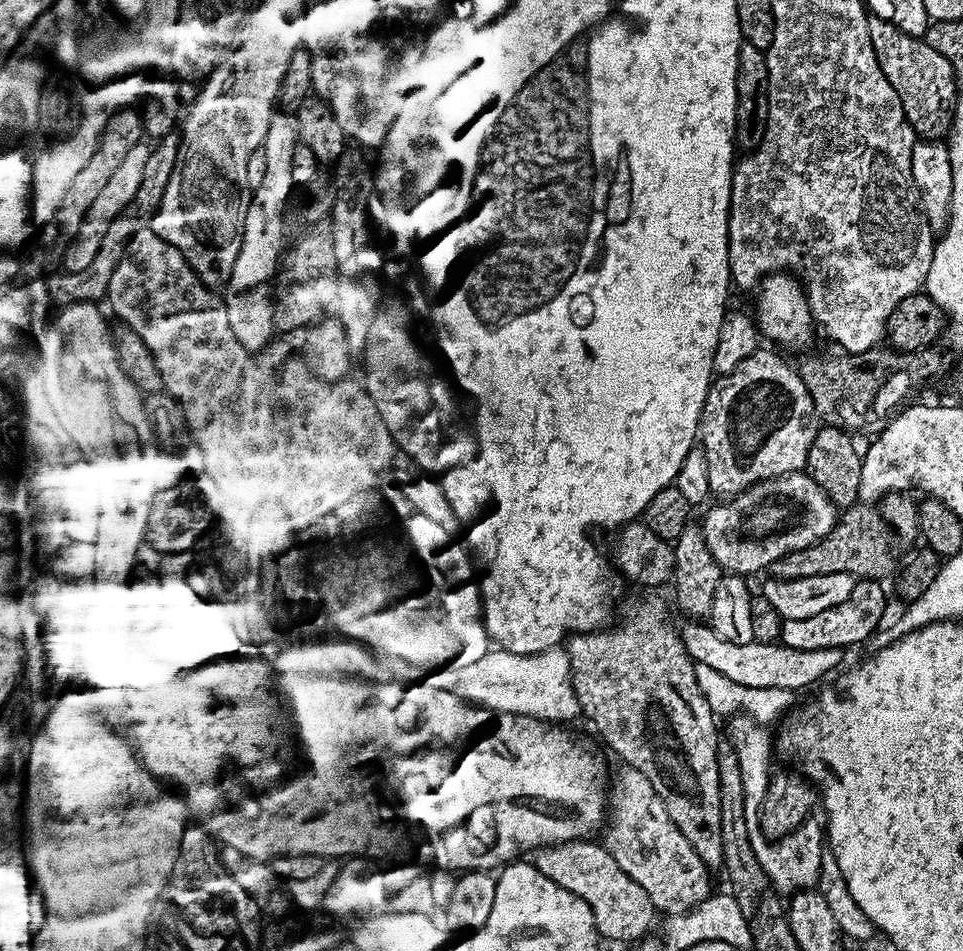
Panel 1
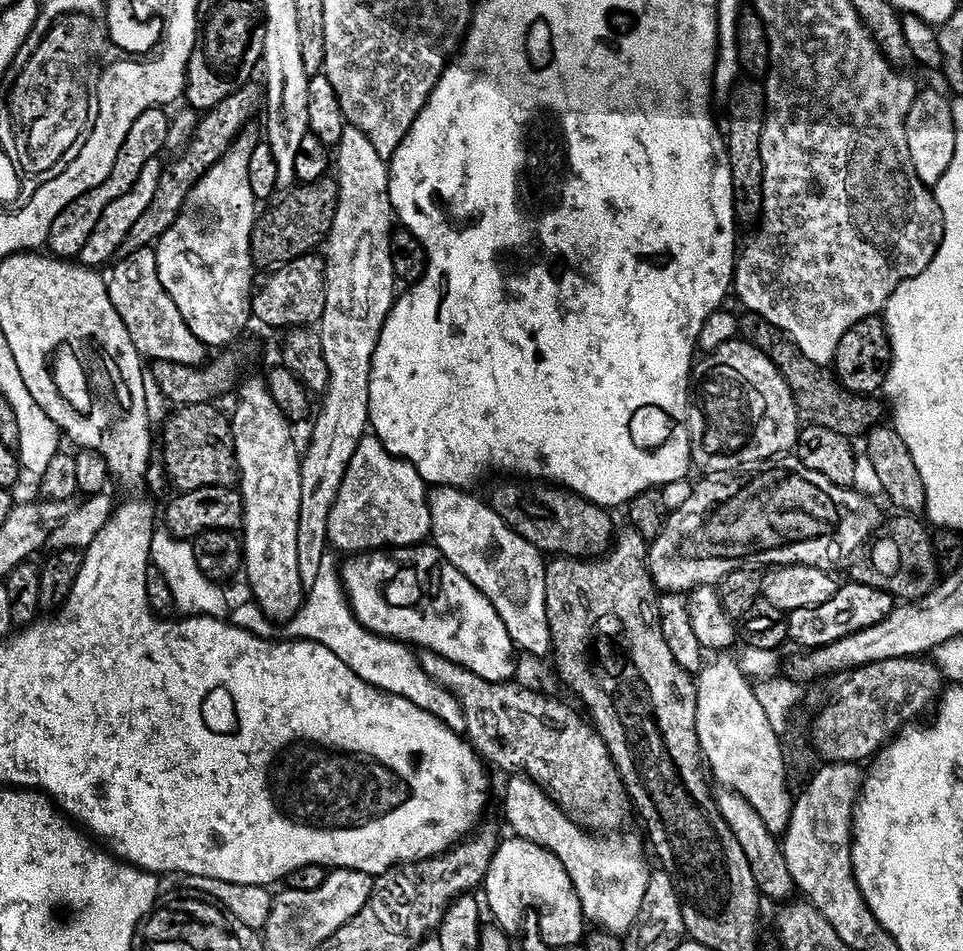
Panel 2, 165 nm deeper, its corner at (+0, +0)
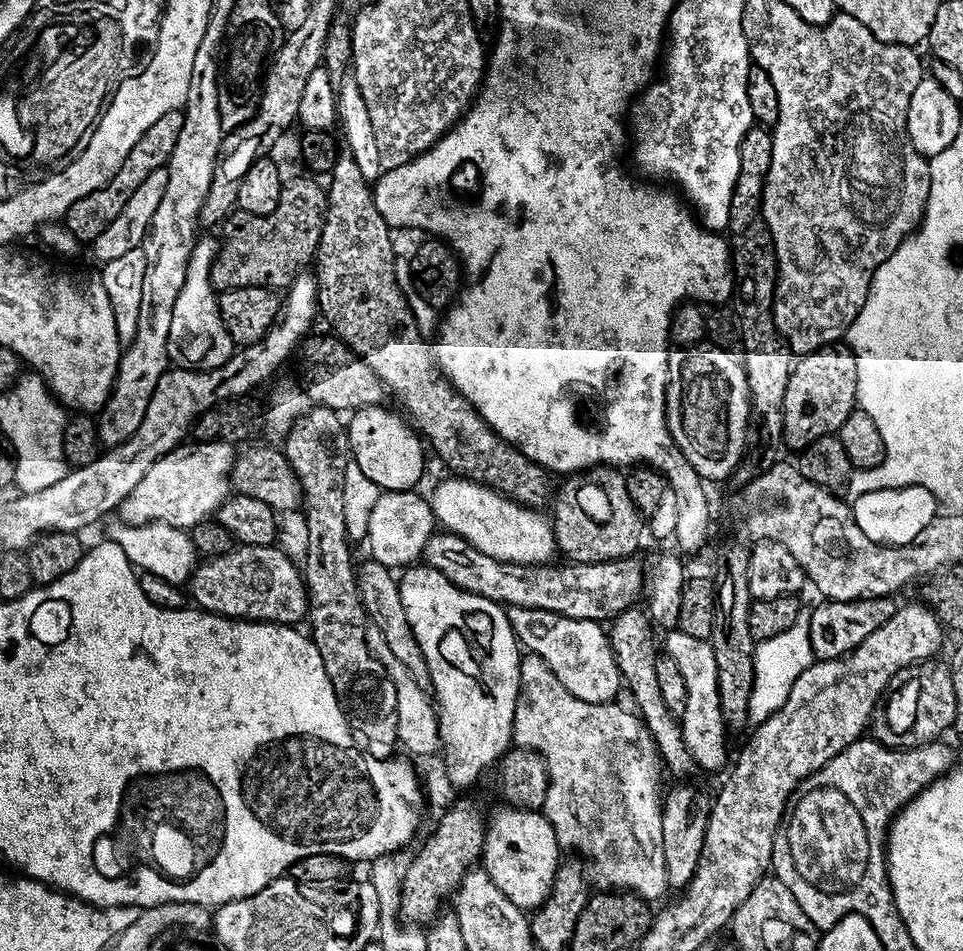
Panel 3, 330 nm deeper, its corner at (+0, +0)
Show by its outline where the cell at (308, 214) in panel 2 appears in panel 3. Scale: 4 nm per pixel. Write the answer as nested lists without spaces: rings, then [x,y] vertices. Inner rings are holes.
[[[311,175],[296,176],[285,179],[282,186],[282,194],[278,194],[278,206],[270,210],[270,214],[259,216],[249,212],[232,210],[228,221],[224,224],[224,237],[219,237],[216,257],[212,263],[212,284],[218,290],[230,288],[270,288],[284,290],[291,285],[297,276],[305,271],[304,266],[313,261],[316,247],[322,238],[322,226],[324,225],[324,212],[327,210],[327,196],[325,185],[319,184],[319,179]]]

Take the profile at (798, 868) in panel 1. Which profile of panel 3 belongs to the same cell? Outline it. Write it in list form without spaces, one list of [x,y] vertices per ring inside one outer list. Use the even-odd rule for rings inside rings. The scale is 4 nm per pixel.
[[[672,630],[662,640],[662,648],[667,655],[674,658],[678,670],[682,670],[682,680],[686,682],[686,710],[682,713],[684,741],[697,765],[705,764],[708,768],[720,768],[728,756],[724,745],[726,725],[720,709],[718,670],[714,660],[711,643],[702,638],[690,637],[679,630]]]

